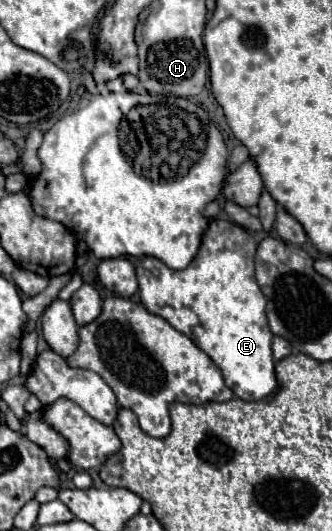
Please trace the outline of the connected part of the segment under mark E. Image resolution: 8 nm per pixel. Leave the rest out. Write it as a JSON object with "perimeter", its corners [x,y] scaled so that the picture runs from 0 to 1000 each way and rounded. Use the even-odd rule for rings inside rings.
{"perimeter":[[[648,411],[611,441],[593,482],[557,508],[509,508],[473,486],[437,486],[407,501],[431,576],[569,633],[648,682],[678,723],[726,753],[786,753],[834,734],[816,667],[822,629],[798,595],[804,561],[768,531],[768,467],[750,433]]]}

